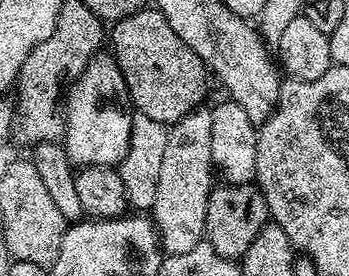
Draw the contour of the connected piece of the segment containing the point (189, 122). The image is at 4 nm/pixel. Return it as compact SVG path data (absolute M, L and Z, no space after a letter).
M209 106L198 107L192 113L169 124L166 133L164 158L160 165L160 181L156 185L156 201L152 208L154 230L166 255L188 253L203 242L206 234L208 197L212 190L210 175L214 171L212 161L212 117Z

